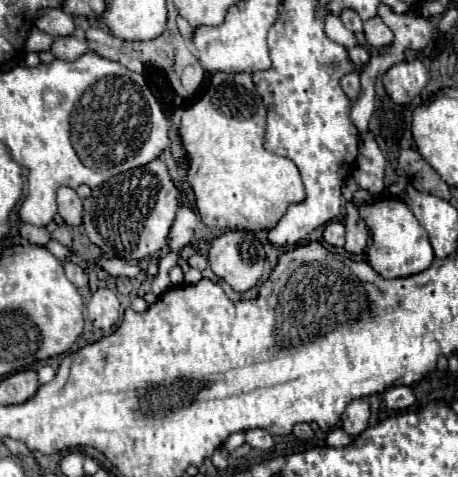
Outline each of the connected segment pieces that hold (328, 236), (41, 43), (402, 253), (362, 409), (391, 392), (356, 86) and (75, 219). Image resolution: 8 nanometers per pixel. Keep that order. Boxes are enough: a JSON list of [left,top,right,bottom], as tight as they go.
[[324,222,344,248],[24,26,52,52],[358,196,434,278],[342,400,370,438],[384,386,416,410],[340,72,360,100],[56,186,84,226]]

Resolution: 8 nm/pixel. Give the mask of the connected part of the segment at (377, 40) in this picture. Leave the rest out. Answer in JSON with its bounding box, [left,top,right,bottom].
[364,18,394,50]

